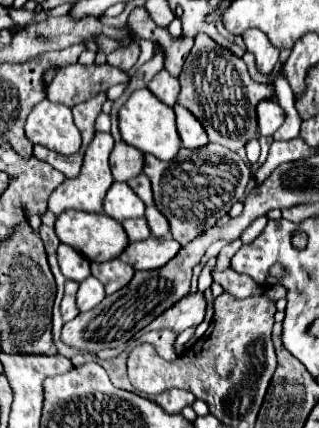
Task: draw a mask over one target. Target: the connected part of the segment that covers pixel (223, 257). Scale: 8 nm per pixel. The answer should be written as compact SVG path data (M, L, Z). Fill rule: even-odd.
M236 239L236 241L228 243L228 245L218 253L218 259L216 259L216 269L218 269L218 271L222 271L222 269L226 269L226 267L230 265L230 259L232 259L232 255L240 249L240 245L242 245L242 241Z

